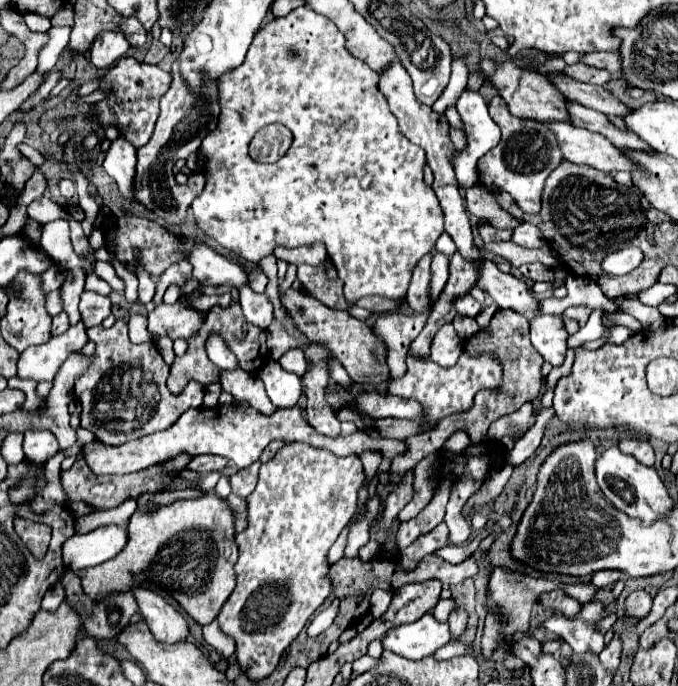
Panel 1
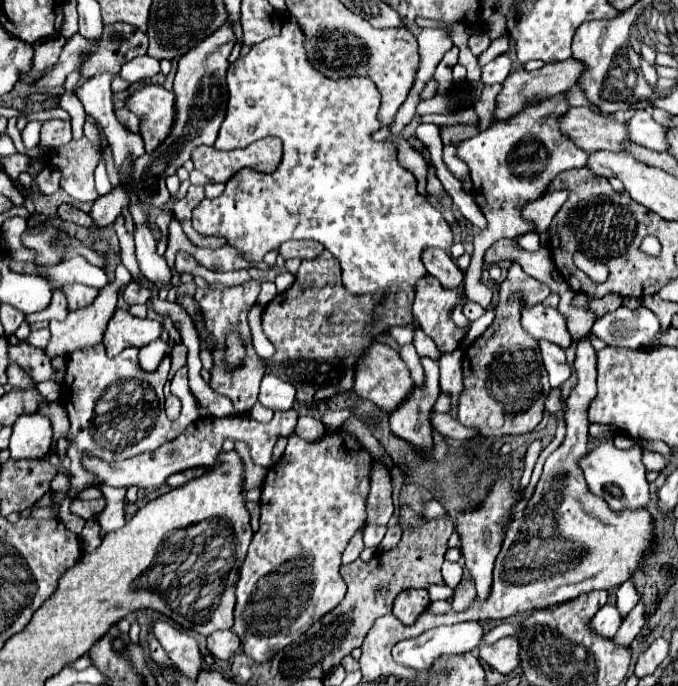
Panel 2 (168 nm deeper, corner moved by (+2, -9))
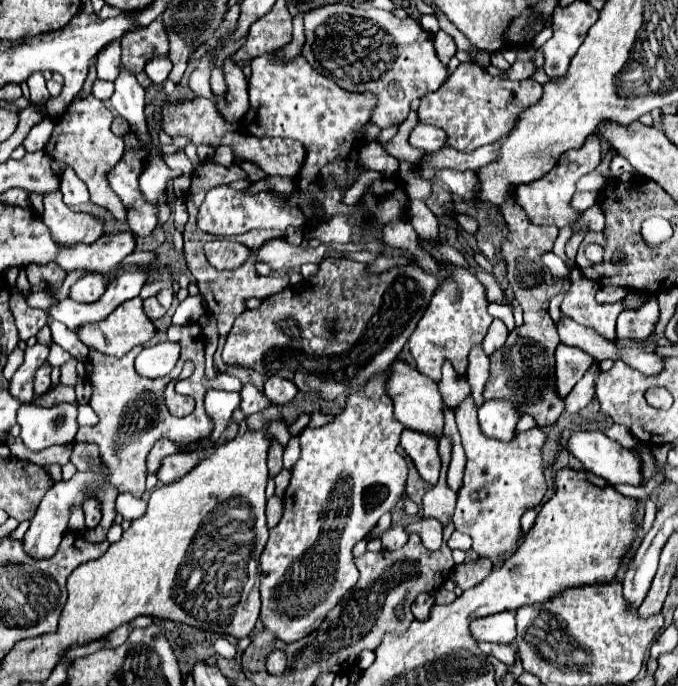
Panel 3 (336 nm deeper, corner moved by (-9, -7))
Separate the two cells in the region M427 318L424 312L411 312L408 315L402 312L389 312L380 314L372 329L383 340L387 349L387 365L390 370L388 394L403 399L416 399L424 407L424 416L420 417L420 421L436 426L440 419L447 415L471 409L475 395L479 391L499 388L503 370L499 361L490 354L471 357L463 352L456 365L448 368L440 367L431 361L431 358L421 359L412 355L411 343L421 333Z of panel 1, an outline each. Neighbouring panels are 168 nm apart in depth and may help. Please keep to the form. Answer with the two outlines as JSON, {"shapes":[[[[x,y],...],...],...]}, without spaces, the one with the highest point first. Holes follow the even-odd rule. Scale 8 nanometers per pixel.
{"shapes":[[[[389,312],[378,317],[372,329],[386,345],[390,378],[401,378],[407,372],[406,360],[411,343],[421,333],[427,318],[424,312],[411,312],[408,315]]],[[[408,352],[407,372],[401,378],[390,378],[388,394],[403,397],[403,399],[416,399],[424,407],[424,416],[420,417],[423,423],[436,426],[440,419],[452,415],[459,410],[469,410],[473,405],[475,395],[483,389],[496,389],[501,386],[503,370],[496,358],[490,354],[471,357],[463,352],[456,365],[440,367],[429,359],[415,357]]]]}

